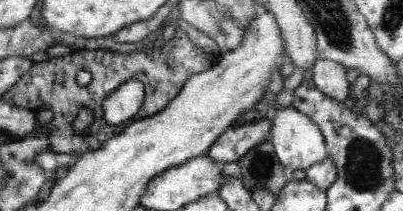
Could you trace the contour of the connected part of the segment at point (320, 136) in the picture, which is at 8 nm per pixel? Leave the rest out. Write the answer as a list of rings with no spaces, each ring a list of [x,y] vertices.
[[[294,105],[286,109],[272,111],[272,145],[276,149],[276,155],[280,157],[282,165],[290,167],[298,175],[304,175],[306,169],[312,165],[318,165],[328,159],[328,149],[326,149],[326,137],[324,131],[310,121],[304,113],[300,113]]]

